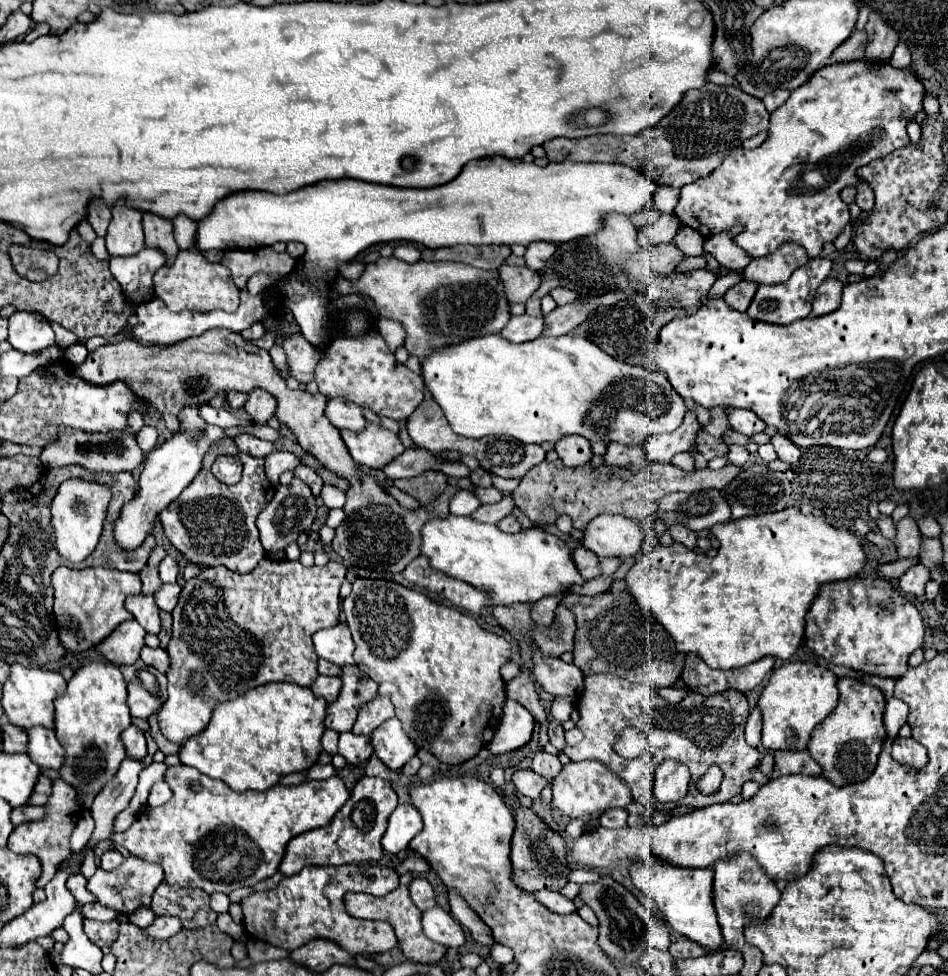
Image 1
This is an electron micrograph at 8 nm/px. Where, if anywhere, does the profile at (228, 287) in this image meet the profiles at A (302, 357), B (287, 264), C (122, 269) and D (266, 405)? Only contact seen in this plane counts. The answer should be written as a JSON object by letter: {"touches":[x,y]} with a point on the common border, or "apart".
{"A":"apart","B":{"touches":[230,274]},"C":{"touches":[152,279]},"D":"apart"}

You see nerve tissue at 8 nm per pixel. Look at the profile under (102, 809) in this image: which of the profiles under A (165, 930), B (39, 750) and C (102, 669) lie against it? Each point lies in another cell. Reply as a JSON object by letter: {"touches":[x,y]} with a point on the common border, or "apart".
{"A":"apart","B":"apart","C":{"touches":[113,776]}}

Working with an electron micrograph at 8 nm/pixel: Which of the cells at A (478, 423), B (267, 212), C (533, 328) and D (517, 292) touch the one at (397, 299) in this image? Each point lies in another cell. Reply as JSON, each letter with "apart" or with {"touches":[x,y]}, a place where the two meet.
{"A":{"touches":[459,342]},"B":{"touches":[331,284]},"C":{"touches":[507,324]},"D":{"touches":[503,286]}}

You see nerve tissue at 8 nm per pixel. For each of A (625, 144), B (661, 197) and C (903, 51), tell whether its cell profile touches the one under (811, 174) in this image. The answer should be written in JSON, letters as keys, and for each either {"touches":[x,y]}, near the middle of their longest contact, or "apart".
{"A":{"touches":[713,170]},"B":{"touches":[677,201]},"C":{"touches":[898,67]}}

